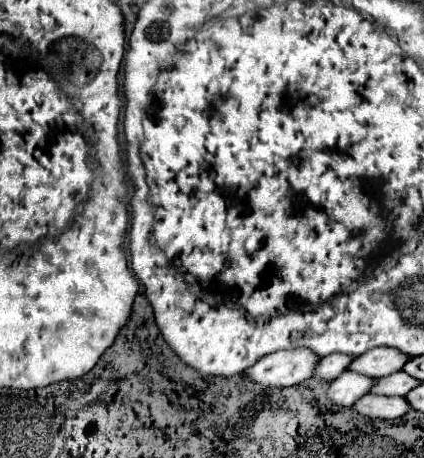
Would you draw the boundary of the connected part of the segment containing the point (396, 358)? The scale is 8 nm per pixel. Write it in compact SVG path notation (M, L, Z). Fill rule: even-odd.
M377 347L377 349L371 349L359 357L355 357L351 361L351 371L355 373L363 373L367 377L385 377L385 375L391 375L395 371L401 371L403 365L407 363L407 355L391 349L391 347Z

